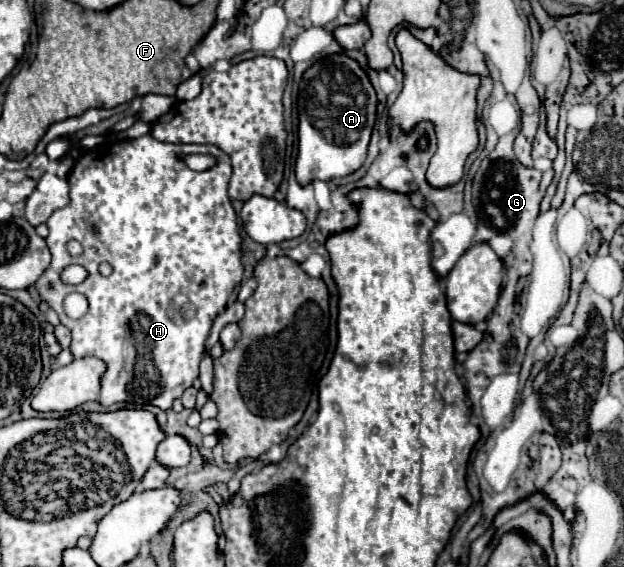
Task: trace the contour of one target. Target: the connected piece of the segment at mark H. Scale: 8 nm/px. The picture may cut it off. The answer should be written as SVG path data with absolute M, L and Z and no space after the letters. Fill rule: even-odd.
M150 133L138 139L106 141L100 147L88 149L76 159L68 173L72 203L56 209L46 221L50 229L46 243L52 253L52 263L36 281L36 287L40 297L58 313L62 325L72 331L70 349L74 357L94 355L108 365L98 397L102 405L110 407L126 401L136 405L156 405L166 411L198 377L198 363L212 323L226 309L244 271L242 237L238 233L234 207L226 193L230 175L230 157L222 149L214 145L162 143L154 141ZM190 153L214 155L216 165L206 171L192 171L180 161L180 155ZM72 239L84 249L78 257L72 257L66 249ZM102 261L112 265L110 277L98 273ZM72 263L82 265L88 271L88 279L80 285L62 285L60 271ZM72 291L86 295L90 303L90 309L82 319L70 319L62 309L64 297Z

